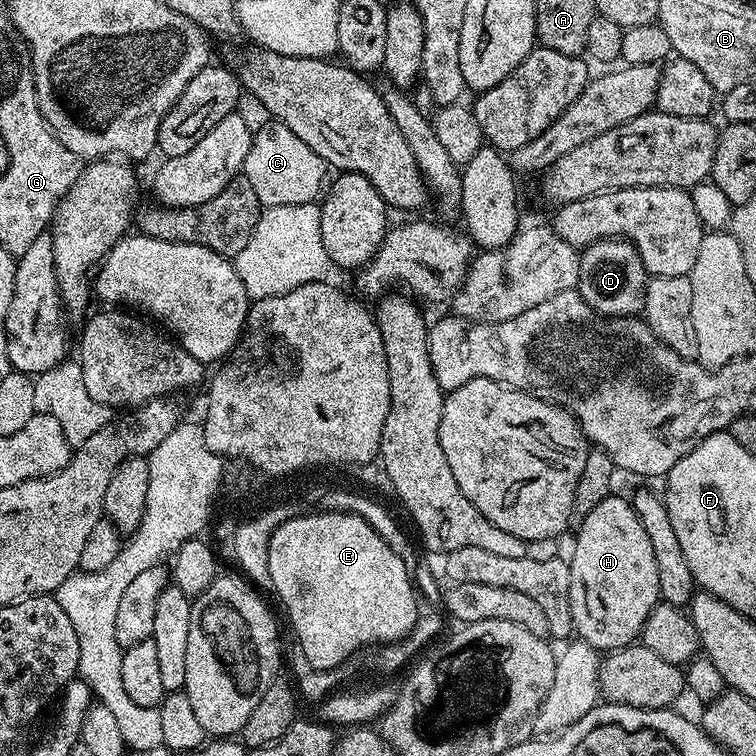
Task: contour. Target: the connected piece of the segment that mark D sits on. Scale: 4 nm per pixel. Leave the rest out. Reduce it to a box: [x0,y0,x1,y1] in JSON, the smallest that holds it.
[578,239,649,316]

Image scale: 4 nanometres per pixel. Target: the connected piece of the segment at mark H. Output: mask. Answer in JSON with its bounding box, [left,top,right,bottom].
[568,494,661,650]

